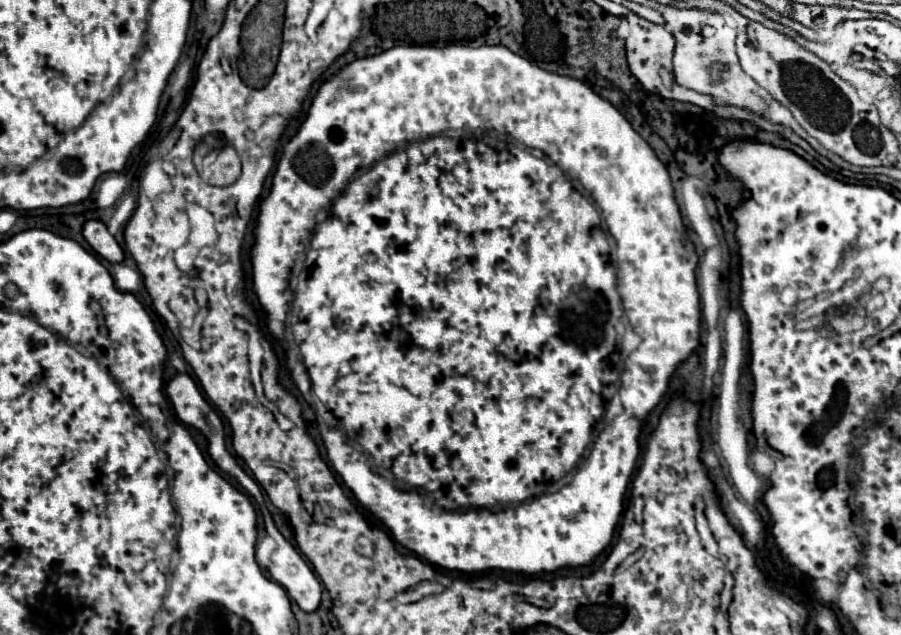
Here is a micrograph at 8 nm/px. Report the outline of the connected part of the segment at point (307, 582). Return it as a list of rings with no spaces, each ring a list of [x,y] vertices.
[[[279,537],[277,541],[281,545],[271,555],[271,565],[269,565],[271,577],[285,587],[289,597],[295,599],[303,611],[315,611],[321,601],[319,579],[309,569],[305,559],[295,551],[295,547],[283,543],[283,537]]]

